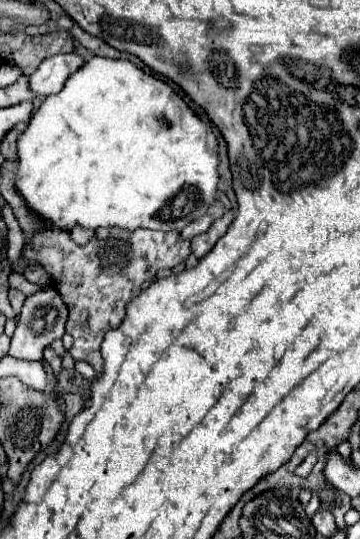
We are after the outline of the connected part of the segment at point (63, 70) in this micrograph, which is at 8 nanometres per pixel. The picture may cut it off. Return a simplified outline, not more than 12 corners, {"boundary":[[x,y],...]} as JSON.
{"boundary":[[50,56],[28,78],[40,98],[62,90],[84,58]]}

